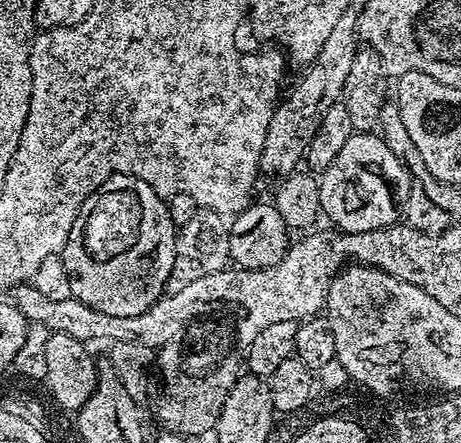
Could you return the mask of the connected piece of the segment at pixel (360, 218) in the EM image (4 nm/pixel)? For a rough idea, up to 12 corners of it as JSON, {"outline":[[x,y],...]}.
{"outline":[[348,142],[320,175],[321,214],[346,233],[399,218],[389,181]]}

